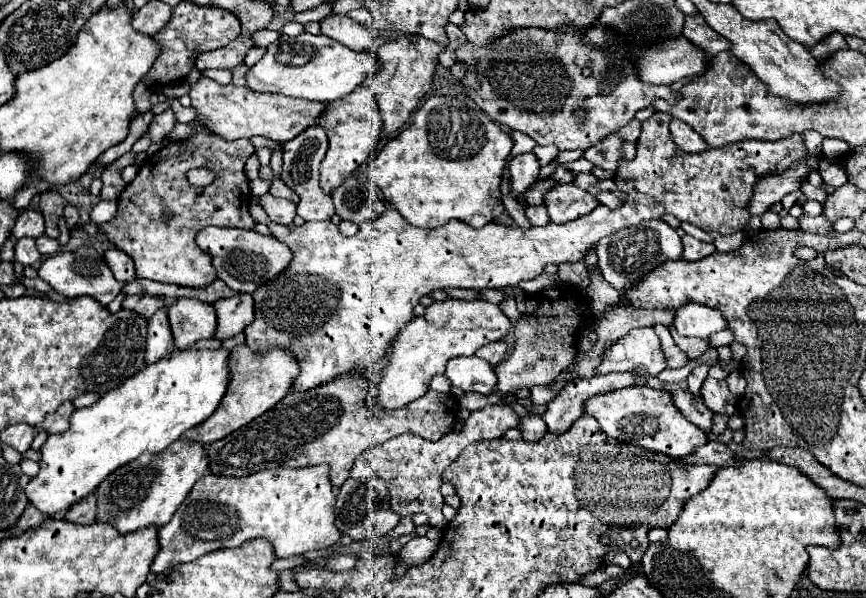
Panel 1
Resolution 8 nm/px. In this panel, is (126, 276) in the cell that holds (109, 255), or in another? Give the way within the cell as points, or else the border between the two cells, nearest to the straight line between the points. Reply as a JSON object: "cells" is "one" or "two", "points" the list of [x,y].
{"cells":"one","points":[[125,276]]}

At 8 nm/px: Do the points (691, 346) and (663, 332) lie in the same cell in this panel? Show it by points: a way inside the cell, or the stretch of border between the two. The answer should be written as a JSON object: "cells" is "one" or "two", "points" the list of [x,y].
{"cells":"two","points":[[671,332],[677,347],[693,359]]}

